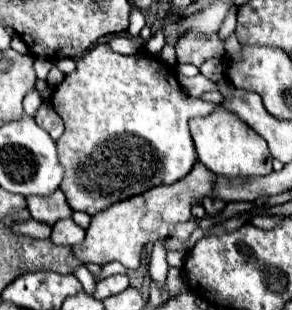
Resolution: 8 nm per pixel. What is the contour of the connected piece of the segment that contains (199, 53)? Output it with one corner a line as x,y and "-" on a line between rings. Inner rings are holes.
187,32
175,44
177,48
177,62
179,64
193,64
201,68
207,58
221,58
225,54
225,42
219,38
219,32
209,36
199,36
195,32

